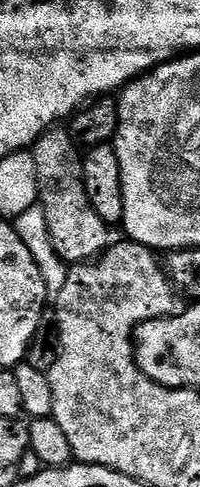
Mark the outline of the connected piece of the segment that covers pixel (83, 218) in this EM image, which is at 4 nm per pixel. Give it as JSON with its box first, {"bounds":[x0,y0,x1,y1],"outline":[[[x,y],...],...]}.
{"bounds":[31,125,111,265],"outline":[[[58,125],[52,127],[49,131],[44,131],[36,143],[31,148],[31,154],[35,161],[35,177],[39,181],[37,197],[43,213],[47,217],[47,229],[51,233],[51,245],[55,245],[55,253],[67,265],[74,263],[88,263],[90,259],[96,259],[97,256],[111,246],[109,239],[110,224],[95,213],[95,208],[91,201],[87,201],[87,189],[83,185],[83,151],[78,147],[77,142],[73,140],[73,135],[68,126]]]}

